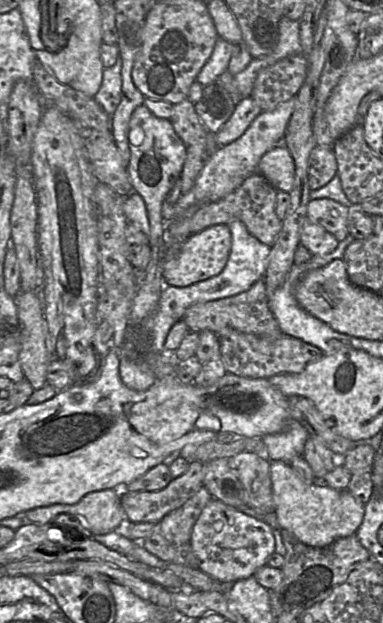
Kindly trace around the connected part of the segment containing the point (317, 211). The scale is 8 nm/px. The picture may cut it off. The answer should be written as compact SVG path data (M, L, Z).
M328 198L310 200L307 206L307 218L331 233L338 242L348 235L349 208Z

